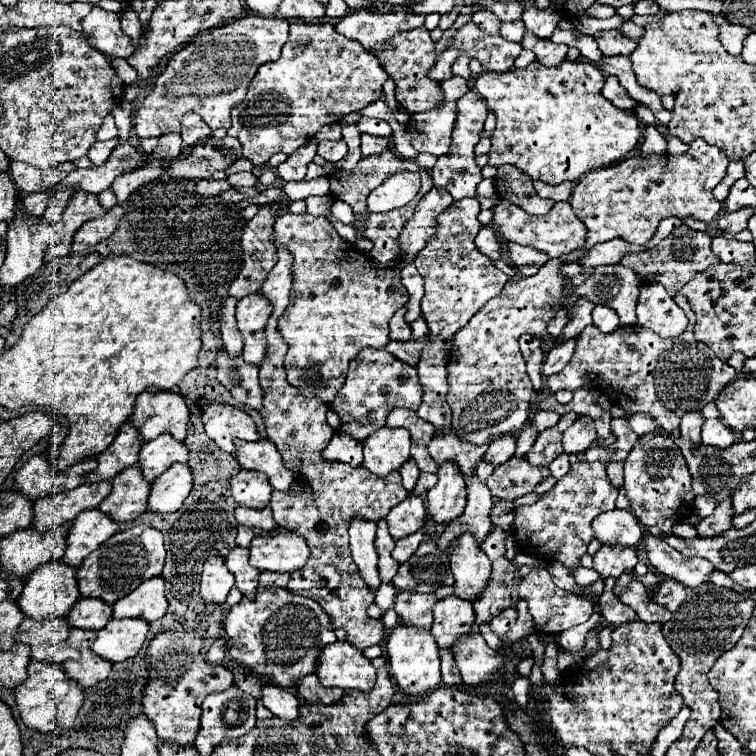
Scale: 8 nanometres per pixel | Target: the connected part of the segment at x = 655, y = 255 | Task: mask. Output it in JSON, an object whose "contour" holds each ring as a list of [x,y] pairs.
{"contour":[[[680,225],[658,247],[654,247],[650,251],[638,251],[638,253],[624,255],[620,265],[628,265],[630,269],[634,269],[638,273],[638,277],[642,277],[644,283],[654,283],[654,281],[662,283],[666,287],[666,291],[674,297],[674,293],[682,285],[686,285],[686,281],[690,281],[694,275],[720,263],[718,257],[712,253],[710,243],[712,243],[712,237],[708,233],[692,231],[686,225]]]}

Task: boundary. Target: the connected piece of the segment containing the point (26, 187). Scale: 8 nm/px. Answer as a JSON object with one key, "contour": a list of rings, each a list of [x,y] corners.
{"contour":[[[10,161],[12,179],[14,179],[14,183],[16,183],[16,189],[18,189],[22,195],[52,189],[52,187],[58,185],[72,169],[74,169],[74,163],[62,163],[62,165],[56,165],[54,169],[44,171],[44,169],[36,169],[36,167],[26,165],[26,163],[20,163],[20,161]]]}

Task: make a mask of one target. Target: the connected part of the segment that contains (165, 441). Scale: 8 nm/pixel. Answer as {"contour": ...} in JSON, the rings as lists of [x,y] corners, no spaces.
{"contour":[[[168,433],[148,441],[140,449],[138,467],[142,469],[142,475],[148,483],[152,483],[156,477],[160,477],[172,463],[186,463],[188,461],[188,449],[182,441],[176,441]]]}

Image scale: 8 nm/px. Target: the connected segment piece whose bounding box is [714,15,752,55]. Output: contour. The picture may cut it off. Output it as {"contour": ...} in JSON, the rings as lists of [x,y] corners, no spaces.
{"contour":[[[714,15],[714,17],[720,25],[720,37],[722,37],[722,45],[726,47],[726,51],[730,55],[740,55],[742,53],[742,43],[752,33],[752,29],[748,29],[744,25],[730,25],[720,15]]]}

